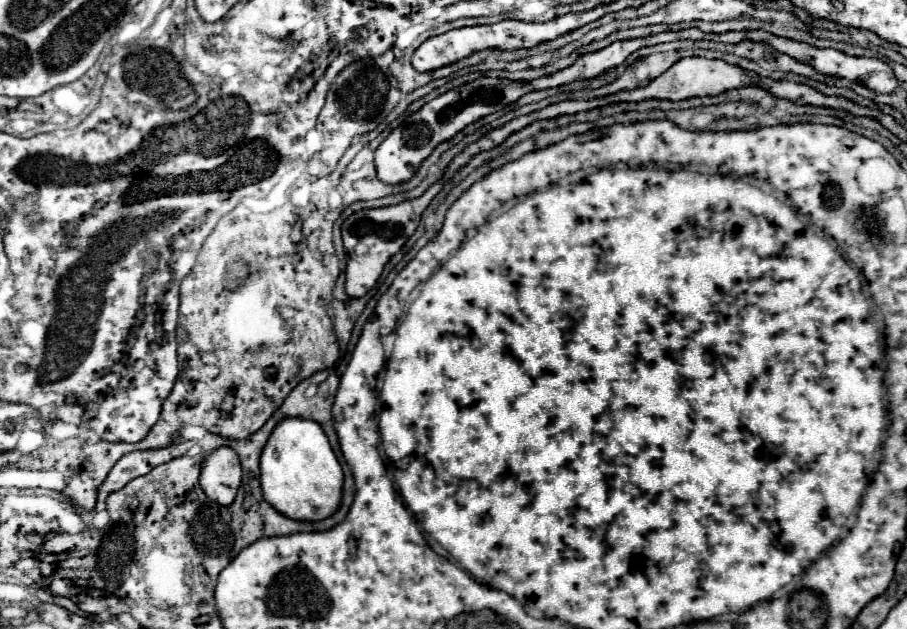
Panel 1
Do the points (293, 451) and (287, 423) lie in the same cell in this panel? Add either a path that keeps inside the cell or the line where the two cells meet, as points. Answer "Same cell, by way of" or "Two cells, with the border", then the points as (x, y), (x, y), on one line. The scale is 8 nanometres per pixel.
Same cell, by way of (291, 452)

